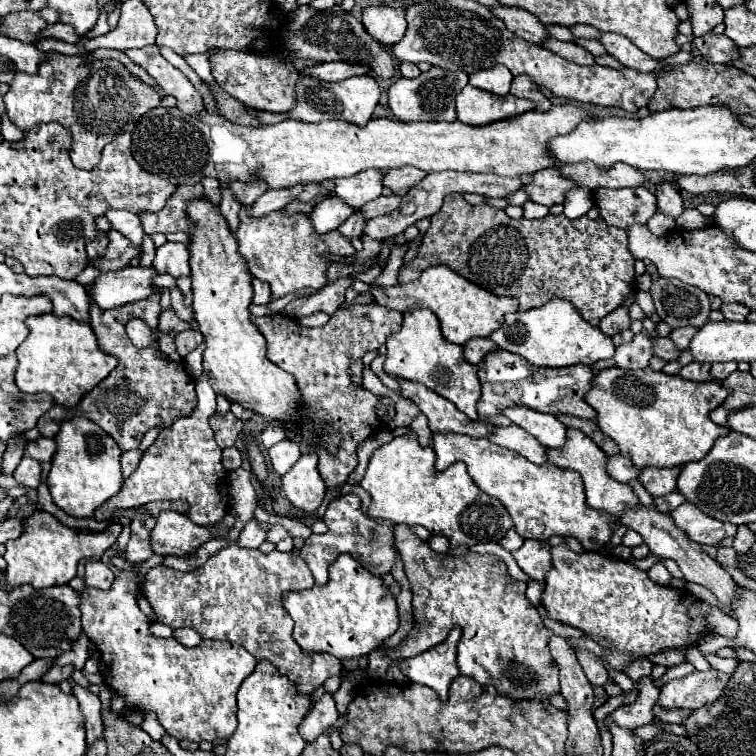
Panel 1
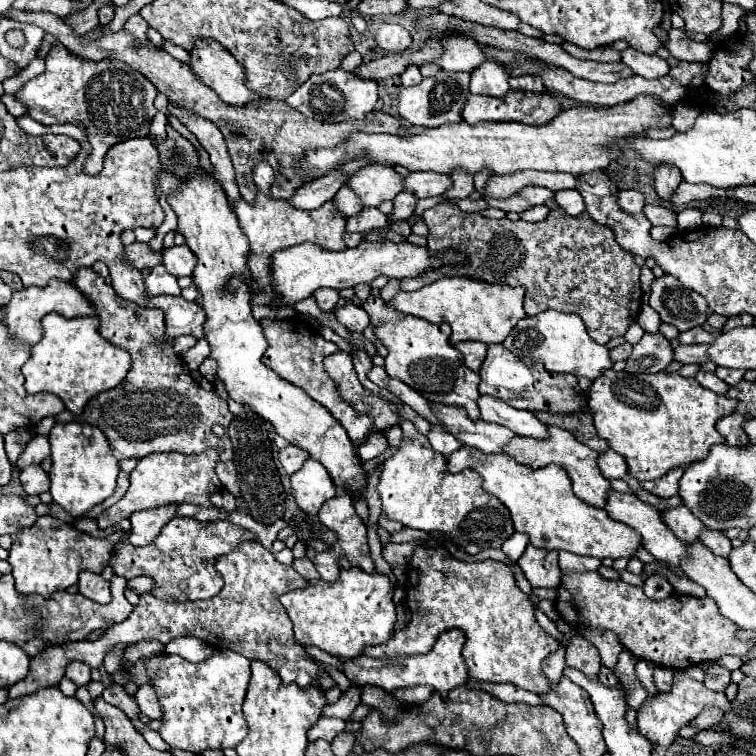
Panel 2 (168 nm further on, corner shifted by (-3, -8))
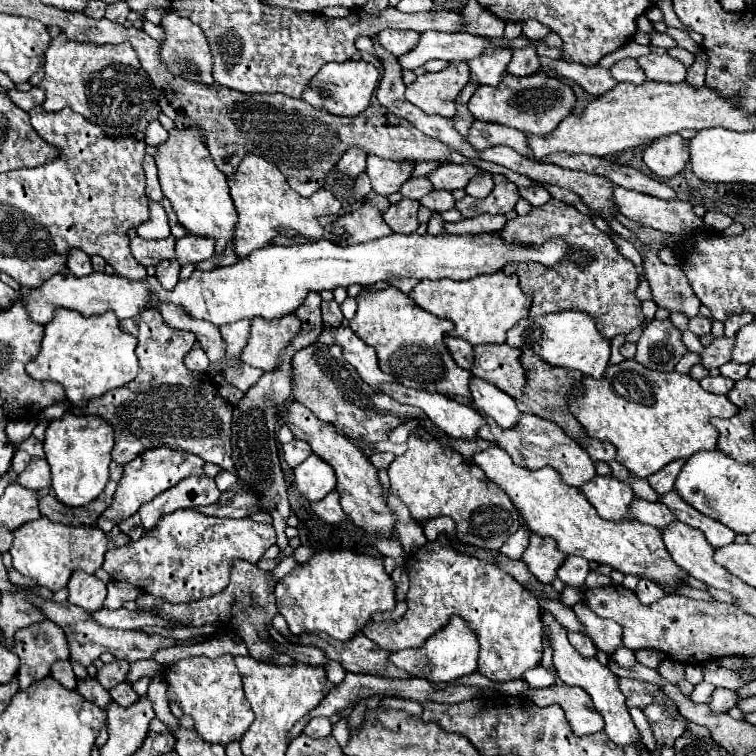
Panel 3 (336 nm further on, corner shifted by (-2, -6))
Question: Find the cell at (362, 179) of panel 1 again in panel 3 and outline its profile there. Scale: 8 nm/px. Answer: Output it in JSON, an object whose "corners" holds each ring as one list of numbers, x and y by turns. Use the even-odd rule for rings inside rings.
{"corners":[[374,154,368,156,366,172,372,180,372,190,384,196,390,196,400,190,400,186,412,176,414,162,394,162,394,160,382,160]]}

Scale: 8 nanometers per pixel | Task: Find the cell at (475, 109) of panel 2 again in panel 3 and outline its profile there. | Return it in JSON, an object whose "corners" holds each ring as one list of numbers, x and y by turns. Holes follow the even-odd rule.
{"corners":[[542,70,538,74,530,74,526,78,514,78,512,74,504,74,502,82,496,86,478,86,474,96,468,102,470,112,476,120,504,124,510,128,516,128,526,134,534,136,546,136,556,130,556,126,574,114,576,96,568,82,562,82,562,78,550,76]]}

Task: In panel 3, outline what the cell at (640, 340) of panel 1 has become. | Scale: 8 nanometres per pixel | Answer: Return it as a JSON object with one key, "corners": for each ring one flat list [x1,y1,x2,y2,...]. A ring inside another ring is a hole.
{"corners":[[652,320,638,340,636,360,658,372,674,372,674,366,686,352,682,332,670,320]]}

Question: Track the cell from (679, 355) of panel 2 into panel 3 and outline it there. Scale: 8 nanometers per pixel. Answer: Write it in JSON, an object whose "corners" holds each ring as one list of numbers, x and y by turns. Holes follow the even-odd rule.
{"corners":[[716,338,710,346,704,348,702,354,702,364,704,368,718,368,726,362,732,360,732,348,734,348,734,338]]}

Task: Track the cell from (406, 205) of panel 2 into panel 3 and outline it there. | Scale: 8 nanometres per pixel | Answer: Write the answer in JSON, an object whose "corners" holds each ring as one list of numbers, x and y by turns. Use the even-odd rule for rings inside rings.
{"corners":[[418,176,418,178,410,178,404,182,404,186,400,188,400,194,404,198,412,198,412,200,420,200,422,196,426,196,428,192,432,192,434,186,430,186,428,176]]}

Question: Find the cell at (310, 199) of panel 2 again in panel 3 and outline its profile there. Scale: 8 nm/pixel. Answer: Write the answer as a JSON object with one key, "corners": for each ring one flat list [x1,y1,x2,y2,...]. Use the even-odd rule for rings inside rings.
{"corners":[[348,150,340,162,338,162,338,170,336,170,336,178,344,178,344,176,350,176,350,178,356,178,362,170,366,168,366,156,362,154,362,150]]}

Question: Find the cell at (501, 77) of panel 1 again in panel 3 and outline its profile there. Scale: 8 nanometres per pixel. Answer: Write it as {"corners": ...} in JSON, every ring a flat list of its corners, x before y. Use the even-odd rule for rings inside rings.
{"corners":[[498,46,498,50,490,50,490,54,482,54,482,58,472,58,468,62,470,66,470,78,478,84,498,86,502,72,506,70,510,62,512,50]]}

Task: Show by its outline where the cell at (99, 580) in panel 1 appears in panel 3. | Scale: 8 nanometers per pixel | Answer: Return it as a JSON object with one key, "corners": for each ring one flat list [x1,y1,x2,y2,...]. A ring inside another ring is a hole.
{"corners":[[76,570,68,582,68,600,86,612,102,608,106,598,106,584,92,574]]}

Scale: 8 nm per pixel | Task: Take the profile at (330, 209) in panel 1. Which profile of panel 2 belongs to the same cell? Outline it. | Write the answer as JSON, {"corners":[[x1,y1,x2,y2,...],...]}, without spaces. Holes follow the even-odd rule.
{"corners":[[343,184,343,188,335,194,333,206,335,206,335,210,337,210,339,214,343,214,345,218,359,214,361,208,363,208,363,206,361,206,361,200,357,198,357,194,355,194,347,184]]}

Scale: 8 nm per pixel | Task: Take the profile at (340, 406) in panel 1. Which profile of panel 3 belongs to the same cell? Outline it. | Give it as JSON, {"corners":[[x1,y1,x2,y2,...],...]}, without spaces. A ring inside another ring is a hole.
{"corners":[[294,314,272,322,254,318,250,322,250,336,246,340,246,346,240,352,240,360,248,366,272,372,274,368,278,368,280,350,284,350,298,332,300,322]]}

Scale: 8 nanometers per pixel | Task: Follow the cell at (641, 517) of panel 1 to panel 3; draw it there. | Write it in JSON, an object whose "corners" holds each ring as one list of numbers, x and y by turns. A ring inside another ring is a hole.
{"corners":[[594,476,580,486,580,492,604,520,632,518,628,506,634,500,634,492,626,482,620,482,614,476]]}

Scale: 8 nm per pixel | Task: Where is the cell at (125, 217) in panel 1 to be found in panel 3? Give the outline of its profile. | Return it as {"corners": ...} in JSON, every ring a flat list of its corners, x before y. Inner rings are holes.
{"corners":[[150,202,150,220,140,224,136,230,138,230,138,236,146,240,160,240,160,238,170,236,168,218,166,218,164,208,158,202]]}

